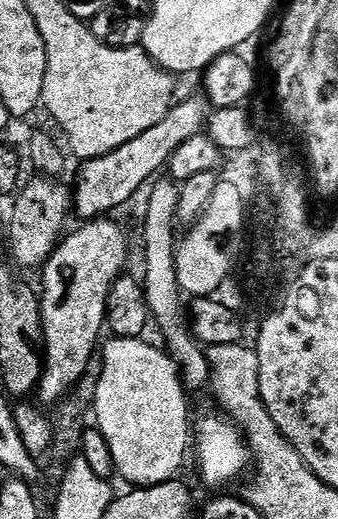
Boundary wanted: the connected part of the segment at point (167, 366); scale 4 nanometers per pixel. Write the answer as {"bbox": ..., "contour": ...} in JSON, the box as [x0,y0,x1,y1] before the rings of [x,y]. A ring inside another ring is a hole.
{"bbox":[92,337,191,486],"contour":[[[114,337],[109,343],[105,342],[102,345],[103,372],[97,384],[92,409],[93,418],[97,420],[96,427],[109,442],[116,473],[133,482],[132,485],[135,486],[164,484],[165,481],[172,479],[176,475],[175,471],[183,464],[187,448],[189,452],[191,440],[191,421],[189,422],[189,408],[185,396],[187,392],[178,364],[164,349],[159,350],[144,342],[142,339]]]}

